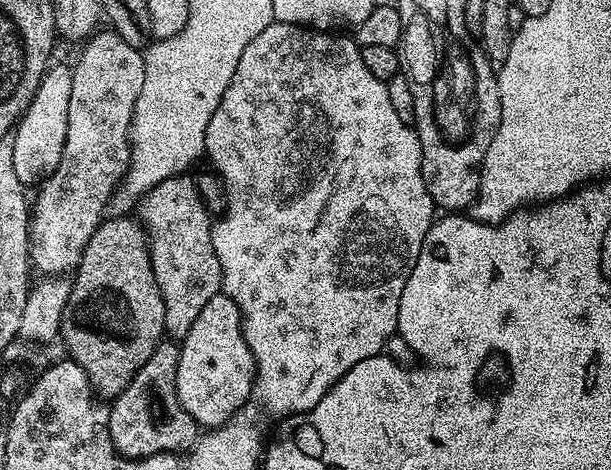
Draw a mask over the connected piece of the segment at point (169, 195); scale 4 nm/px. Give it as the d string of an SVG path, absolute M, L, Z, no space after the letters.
M183 173L160 181L136 207L150 245L152 273L156 273L156 285L160 285L160 297L164 297L164 331L174 341L186 336L200 309L222 290L220 261L216 261L216 249L212 249L212 215L206 212L206 203L190 177Z

